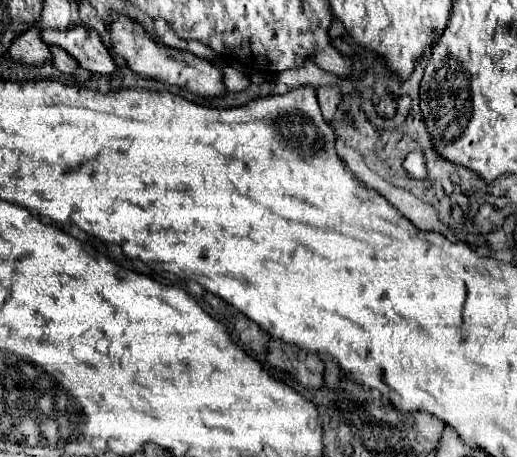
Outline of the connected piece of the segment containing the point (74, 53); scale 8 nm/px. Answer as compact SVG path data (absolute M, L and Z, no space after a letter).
M74 26L66 30L42 30L42 40L48 46L66 50L82 68L94 74L112 74L116 70L114 58L104 48L98 32L86 26Z

